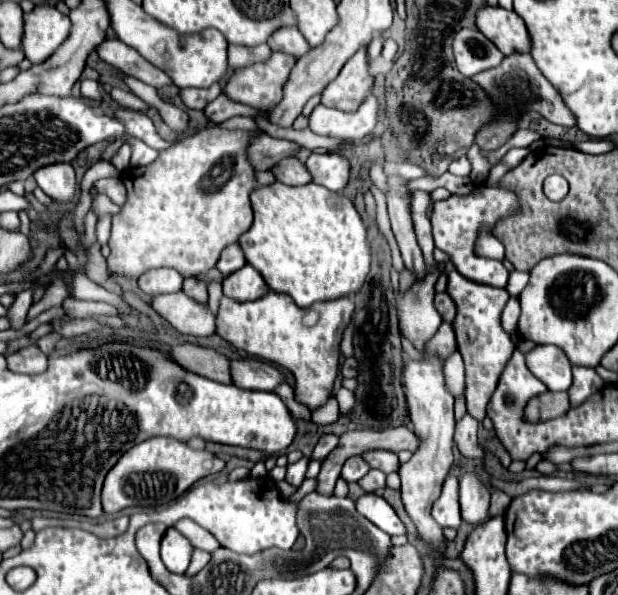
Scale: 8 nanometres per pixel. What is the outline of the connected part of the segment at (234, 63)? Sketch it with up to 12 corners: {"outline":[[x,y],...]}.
{"outline":[[229,45],[229,67],[243,69],[271,57],[267,45]]}

